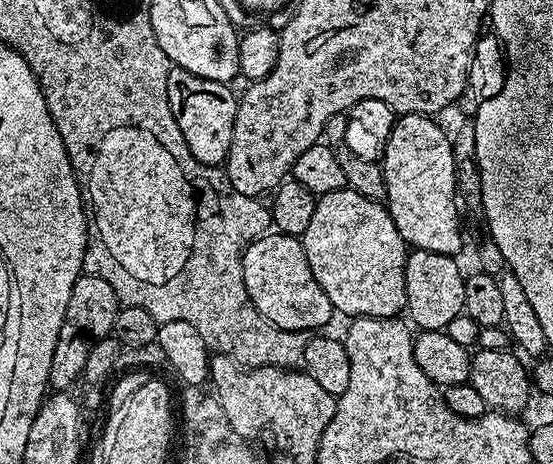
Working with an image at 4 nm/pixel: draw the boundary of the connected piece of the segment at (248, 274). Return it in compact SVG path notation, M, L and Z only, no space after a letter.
M264 233L252 239L243 253L243 276L253 306L281 329L315 333L326 328L323 326L333 316L329 297L325 297L321 285L317 285L302 242L294 235Z

